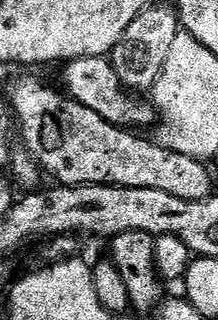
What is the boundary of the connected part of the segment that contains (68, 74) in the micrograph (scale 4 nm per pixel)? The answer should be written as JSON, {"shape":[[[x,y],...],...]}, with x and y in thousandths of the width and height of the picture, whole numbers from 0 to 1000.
{"shape":[[[399,175],[394,181],[335,181],[294,197],[280,244],[298,253],[294,291],[339,306],[381,338],[417,338],[417,350],[454,350],[472,375],[491,375],[514,394],[560,400],[647,400],[628,394],[697,397],[725,378],[729,359],[702,338],[697,316],[615,300],[573,278],[573,266],[546,250],[514,191],[495,178]]]}

